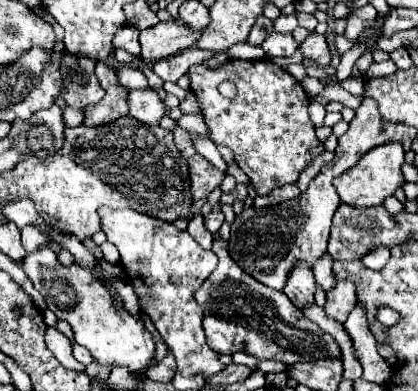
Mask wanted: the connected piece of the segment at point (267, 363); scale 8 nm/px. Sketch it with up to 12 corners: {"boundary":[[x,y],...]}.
{"boundary":[[260,360],[256,370],[284,372],[284,362]]}

